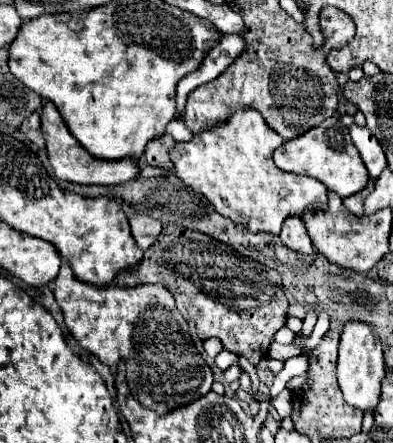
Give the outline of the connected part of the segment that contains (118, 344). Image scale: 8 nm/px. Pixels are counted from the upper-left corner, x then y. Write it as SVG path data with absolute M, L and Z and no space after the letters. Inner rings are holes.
M62 263L62 269L58 277L54 279L54 297L64 313L64 323L70 331L70 335L78 341L78 345L86 351L90 351L100 363L108 367L118 367L120 361L126 365L126 381L132 389L132 395L138 397L138 401L146 407L156 411L158 415L170 413L172 409L184 407L200 397L204 397L212 387L212 371L206 365L204 357L196 351L186 319L180 315L180 311L174 305L174 297L164 289L162 285L138 285L132 289L126 287L94 287L88 283L82 283L74 277L68 263Z

